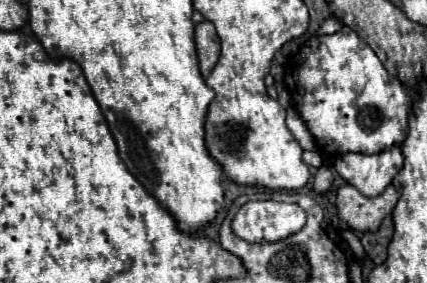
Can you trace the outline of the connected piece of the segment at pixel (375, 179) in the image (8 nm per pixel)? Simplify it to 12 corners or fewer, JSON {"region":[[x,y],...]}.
{"region":[[345,153],[337,173],[365,197],[377,197],[401,171],[403,153]]}

